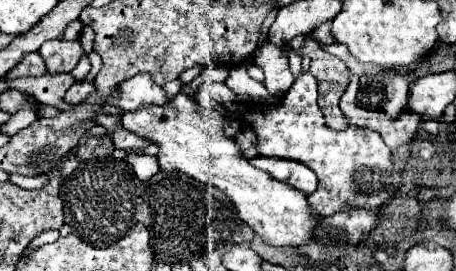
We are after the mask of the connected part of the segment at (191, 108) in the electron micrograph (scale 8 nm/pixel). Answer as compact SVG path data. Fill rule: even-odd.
M180 93L174 101L160 107L142 107L142 111L128 111L122 115L122 125L150 139L160 147L158 161L164 171L182 171L194 179L222 189L236 205L240 219L272 247L304 247L312 243L312 235L322 221L322 215L308 203L296 187L276 181L266 171L252 167L238 151L234 139L224 135L224 117L218 111L204 109L198 101Z

